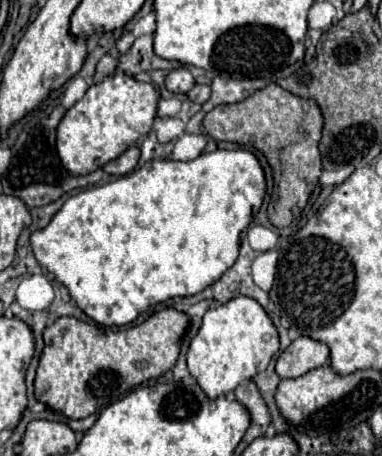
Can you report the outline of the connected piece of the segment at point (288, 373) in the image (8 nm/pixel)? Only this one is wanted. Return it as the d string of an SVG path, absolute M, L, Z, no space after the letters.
M301 336L293 340L285 352L281 352L275 370L281 378L297 378L313 368L329 364L329 358L331 352L323 342Z

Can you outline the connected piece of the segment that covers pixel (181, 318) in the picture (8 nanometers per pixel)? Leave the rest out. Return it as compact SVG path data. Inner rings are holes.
M165 308L161 312L155 312L145 322L125 328L125 330L105 330L93 324L81 322L73 316L61 316L51 326L47 326L43 332L45 350L41 354L39 368L37 368L35 398L67 418L73 418L73 420L87 418L95 414L99 408L123 398L131 388L171 370L179 358L181 336L185 334L187 326L189 326L189 316L175 308Z

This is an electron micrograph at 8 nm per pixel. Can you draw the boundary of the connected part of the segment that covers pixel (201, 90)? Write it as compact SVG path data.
M195 84L195 88L191 88L191 92L187 92L187 98L197 102L197 104L203 104L209 100L209 94L211 94L211 88L205 86L205 84Z

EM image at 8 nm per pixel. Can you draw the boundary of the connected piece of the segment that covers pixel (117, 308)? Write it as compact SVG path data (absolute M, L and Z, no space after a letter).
M215 150L215 152L205 152L195 160L189 162L175 162L175 160L151 160L147 164L143 164L139 170L121 176L113 182L107 182L103 186L93 186L89 190L83 190L71 198L67 198L67 202L61 206L61 210L53 216L53 220L43 228L31 234L31 248L33 254L37 258L37 262L49 272L53 274L59 282L63 282L71 294L71 298L75 300L75 304L97 324L103 326L127 326L131 322L135 322L139 318L139 314L147 312L151 306L157 306L161 302L167 302L171 298L185 298L185 296L193 296L199 294L203 288L215 284L215 280L219 280L219 276L223 276L223 272L227 272L237 256L239 256L239 244L241 244L241 232L253 222L255 214L261 210L263 198L267 194L267 182L265 182L265 172L257 160L257 156L249 150Z

